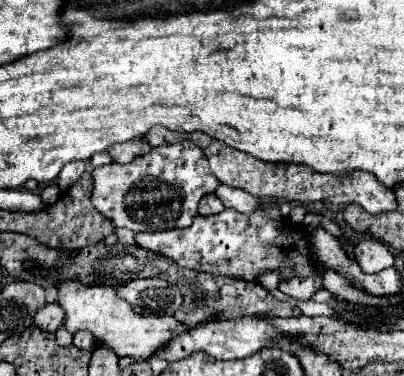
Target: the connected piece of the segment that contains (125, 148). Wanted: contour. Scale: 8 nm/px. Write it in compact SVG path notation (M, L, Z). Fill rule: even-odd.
M132 138L132 140L128 140L128 142L120 142L120 144L112 146L112 148L108 150L108 154L112 156L114 162L118 162L118 164L128 164L128 162L132 162L132 160L138 158L138 156L150 154L150 150L152 150L152 146L150 146L144 138Z

